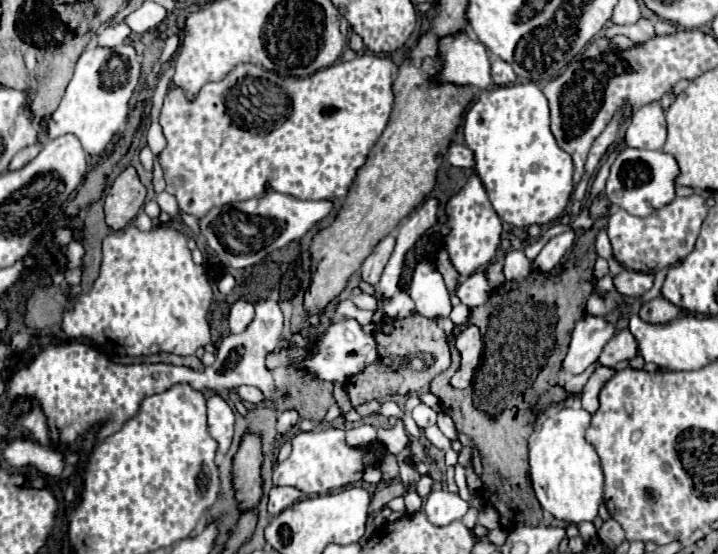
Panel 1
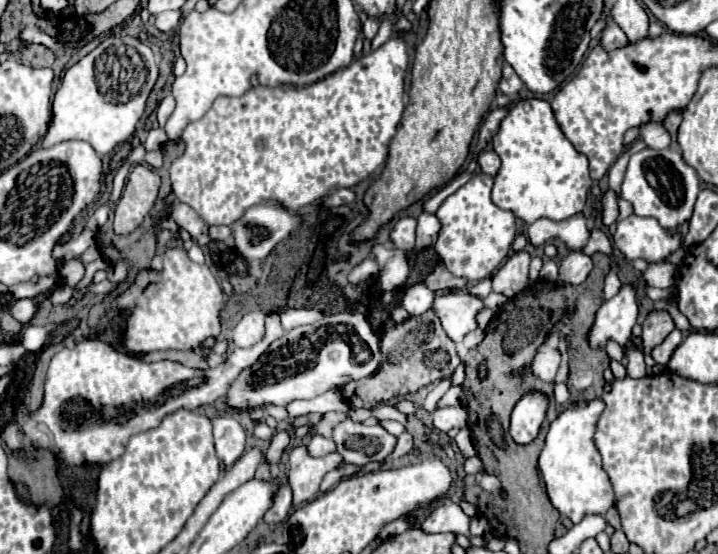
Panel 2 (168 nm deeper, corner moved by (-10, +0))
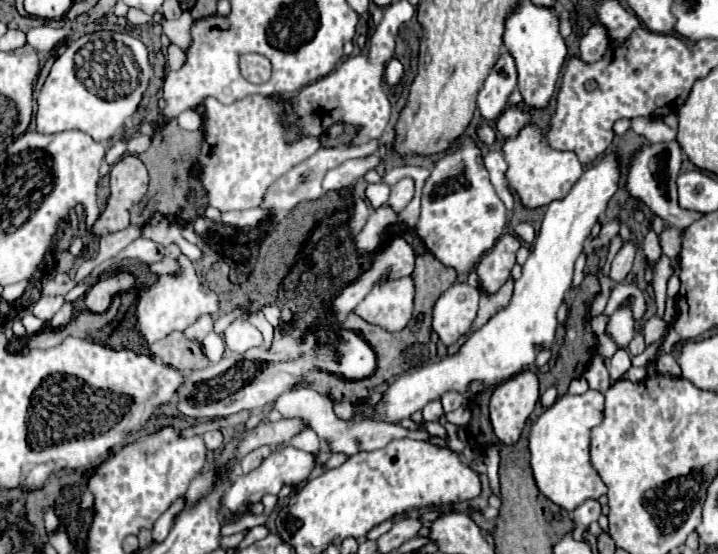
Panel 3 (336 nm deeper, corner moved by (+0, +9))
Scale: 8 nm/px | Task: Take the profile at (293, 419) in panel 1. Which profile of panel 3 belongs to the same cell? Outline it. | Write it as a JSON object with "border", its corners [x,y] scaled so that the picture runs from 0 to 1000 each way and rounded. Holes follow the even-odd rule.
{"border":[[[362,805],[362,809],[351,812],[348,819],[343,819],[343,823],[337,827],[337,834],[334,834],[337,852],[345,852],[345,848],[354,848],[357,841],[362,841],[362,834],[365,834],[368,827],[373,827],[376,816],[379,816],[379,812],[376,812],[373,805]]]}

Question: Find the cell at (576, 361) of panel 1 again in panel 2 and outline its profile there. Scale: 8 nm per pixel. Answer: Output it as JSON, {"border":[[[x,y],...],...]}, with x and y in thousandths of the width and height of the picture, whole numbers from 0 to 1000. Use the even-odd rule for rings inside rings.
{"border":[[[872,511],[852,540],[841,543],[841,551],[833,558],[830,583],[819,608],[822,623],[841,626],[847,612],[855,612],[869,626],[886,583],[886,572],[889,572],[886,518],[880,511]]]}

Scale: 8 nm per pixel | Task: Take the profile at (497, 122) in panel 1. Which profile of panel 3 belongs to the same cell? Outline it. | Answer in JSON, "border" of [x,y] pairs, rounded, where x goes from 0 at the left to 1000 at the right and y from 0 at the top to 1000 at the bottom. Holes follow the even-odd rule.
{"border":[[[735,220],[724,231],[719,249],[699,253],[699,278],[708,296],[705,329],[716,354],[724,357],[730,375],[755,375],[774,361],[783,361],[791,343],[802,332],[808,314],[813,314],[811,296],[805,292],[799,274],[772,271],[755,242],[755,231]]]}

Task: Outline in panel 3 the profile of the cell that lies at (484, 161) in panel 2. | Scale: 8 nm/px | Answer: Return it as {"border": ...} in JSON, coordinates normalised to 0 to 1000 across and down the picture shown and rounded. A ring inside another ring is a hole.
{"border":[[[682,271],[682,274],[674,282],[674,300],[677,300],[677,307],[682,310],[682,329],[688,332],[696,361],[702,365],[702,372],[705,372],[708,379],[713,379],[713,372],[716,372],[716,354],[713,354],[713,347],[708,343],[708,336],[705,336],[705,329],[702,329],[705,292],[702,292],[699,278],[696,278],[694,271]]]}

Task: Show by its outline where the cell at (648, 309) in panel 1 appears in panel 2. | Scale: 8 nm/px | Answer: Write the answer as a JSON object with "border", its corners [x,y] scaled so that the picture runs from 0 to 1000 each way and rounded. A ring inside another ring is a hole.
{"border":[[[908,561],[894,587],[894,637],[903,641],[925,608],[939,594],[939,579],[930,561]]]}

